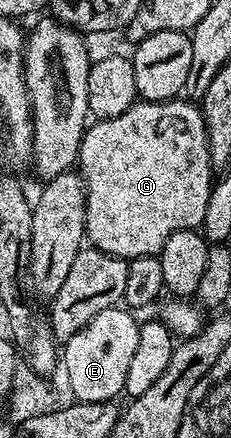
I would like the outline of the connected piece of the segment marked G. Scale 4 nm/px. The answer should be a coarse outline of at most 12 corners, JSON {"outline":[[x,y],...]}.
{"outline":[[202,110],[92,122],[86,242],[128,261],[203,225]]}

